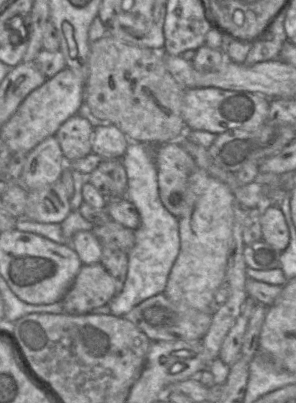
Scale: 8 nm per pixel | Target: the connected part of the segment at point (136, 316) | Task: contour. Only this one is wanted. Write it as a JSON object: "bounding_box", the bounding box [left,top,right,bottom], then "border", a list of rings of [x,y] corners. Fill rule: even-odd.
{"bounding_box":[122,293,213,342],"border":[[[160,293],[136,305],[122,317],[141,330],[151,342],[201,342],[210,327],[213,311],[201,312],[184,305],[176,305],[164,293]]]}

